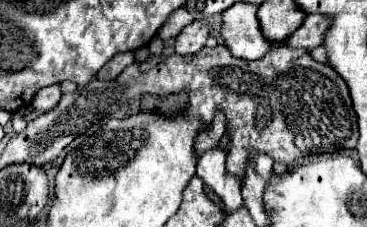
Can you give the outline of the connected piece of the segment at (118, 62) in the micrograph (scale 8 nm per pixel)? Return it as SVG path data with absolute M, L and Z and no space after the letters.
M117 53L111 61L107 61L101 71L97 73L97 79L115 79L125 67L133 63L133 53Z

